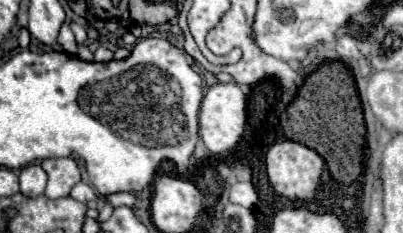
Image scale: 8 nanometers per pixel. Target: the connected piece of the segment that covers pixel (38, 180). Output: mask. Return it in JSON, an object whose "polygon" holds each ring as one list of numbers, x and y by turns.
{"polygon":[[32,163,20,171,20,193,28,197,40,197,46,187,46,173,38,163]]}

